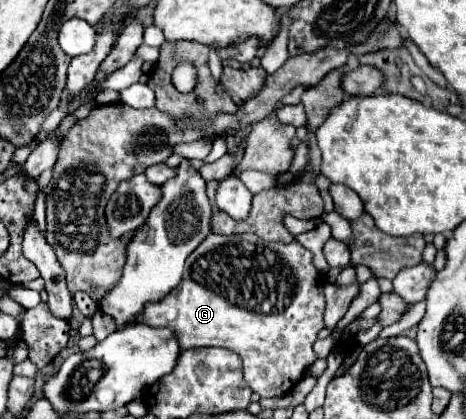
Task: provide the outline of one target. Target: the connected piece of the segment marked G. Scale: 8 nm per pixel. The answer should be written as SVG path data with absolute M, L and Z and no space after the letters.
M209 234L185 262L183 282L167 298L147 304L137 322L147 322L153 328L171 328L177 332L181 350L203 346L229 348L241 356L245 382L255 394L263 398L285 396L317 360L313 342L325 328L325 284L325 274L313 266L313 254L299 242L265 242L255 234Z

